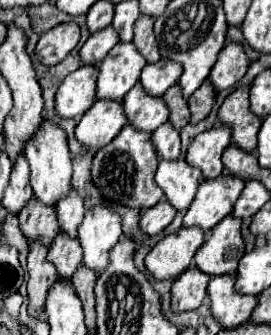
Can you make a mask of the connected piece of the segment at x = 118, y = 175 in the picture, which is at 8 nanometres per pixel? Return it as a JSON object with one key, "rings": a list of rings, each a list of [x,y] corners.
{"rings":[[[127,124],[115,140],[111,140],[105,148],[101,148],[93,158],[91,178],[95,186],[99,186],[105,200],[119,202],[131,208],[151,208],[163,198],[163,190],[155,184],[155,170],[157,170],[157,152],[151,140],[151,132],[143,132],[137,128],[131,128]]]}

